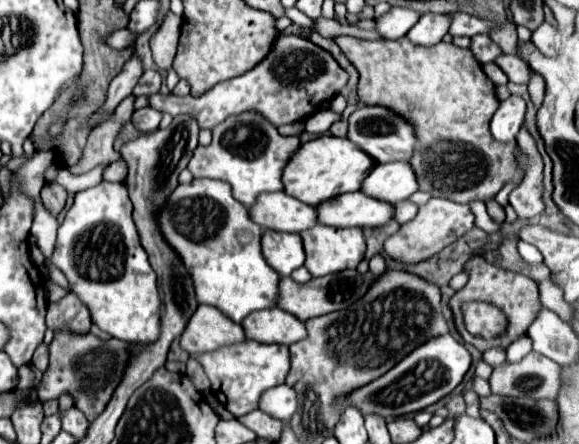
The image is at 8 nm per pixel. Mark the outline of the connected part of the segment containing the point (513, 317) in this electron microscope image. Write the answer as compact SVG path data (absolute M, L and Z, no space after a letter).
M474 256L468 264L466 264L468 272L470 272L470 280L468 284L458 290L452 298L450 298L450 306L454 310L454 320L456 320L456 326L462 334L462 338L466 342L470 342L472 346L476 346L480 352L486 350L486 340L484 338L476 338L474 334L470 336L470 332L466 330L464 326L464 314L462 314L462 306L466 302L472 302L472 300L480 300L480 302L488 302L492 306L496 306L498 310L504 312L508 324L506 324L506 332L502 332L500 336L492 338L492 346L502 346L502 348L508 348L510 342L514 342L518 336L526 334L530 322L536 318L538 314L538 308L540 308L540 300L538 300L538 286L534 284L534 280L530 280L528 276L518 276L514 272L506 272L502 268L496 268L492 264L486 264L486 260L482 256Z

